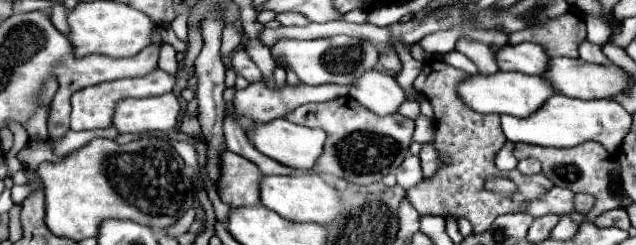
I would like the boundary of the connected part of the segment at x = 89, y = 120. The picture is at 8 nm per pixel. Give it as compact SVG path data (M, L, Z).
M155 69L153 73L145 75L145 77L137 77L137 79L117 79L117 81L107 81L107 83L99 83L95 87L85 87L81 91L77 91L71 97L71 105L73 105L73 113L71 113L71 129L73 131L87 131L87 129L99 129L99 127L109 127L111 125L111 117L115 113L115 105L123 99L139 99L139 97L155 97L155 95L163 95L169 93L175 85L175 77L167 75L161 69Z

